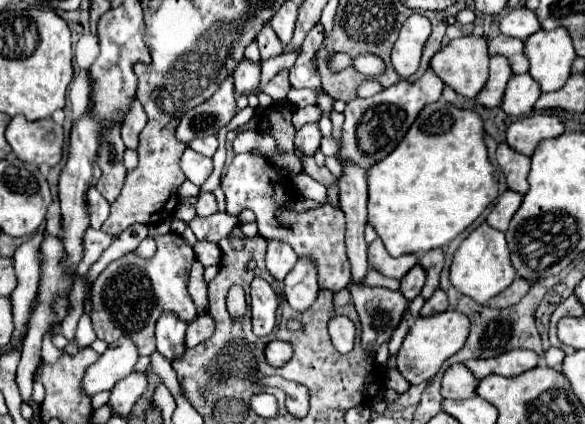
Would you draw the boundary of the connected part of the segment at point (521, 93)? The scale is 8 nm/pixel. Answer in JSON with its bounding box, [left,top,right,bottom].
[501,73,541,117]

